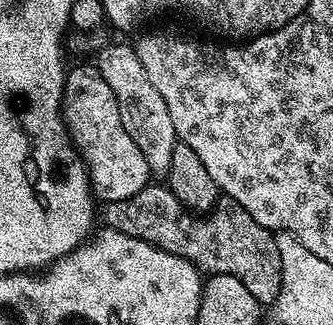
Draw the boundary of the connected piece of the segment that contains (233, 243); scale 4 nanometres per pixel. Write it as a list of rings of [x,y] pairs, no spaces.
[[[157,183],[147,184],[140,194],[132,194],[132,198],[109,201],[103,207],[106,209],[100,212],[101,219],[102,216],[106,219],[105,227],[155,244],[160,250],[168,250],[168,254],[176,254],[192,262],[203,274],[228,274],[232,278],[240,278],[259,304],[273,305],[282,289],[280,250],[274,241],[275,233],[260,226],[260,222],[256,222],[240,202],[228,195],[219,195],[211,212],[195,214],[182,205],[169,187]]]

